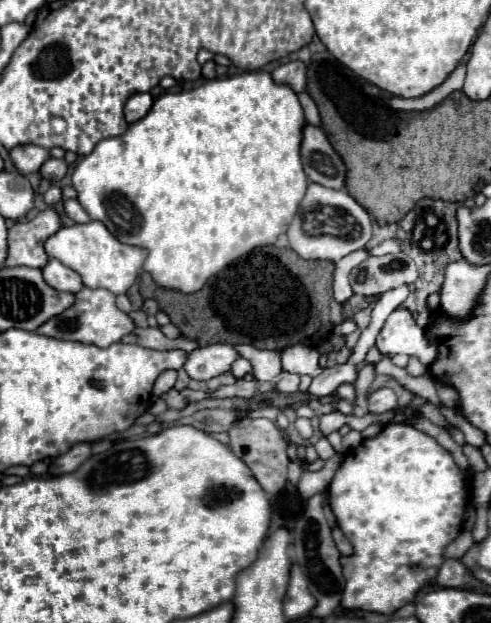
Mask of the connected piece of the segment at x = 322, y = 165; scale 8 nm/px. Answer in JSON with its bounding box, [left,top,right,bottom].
[301,125,347,189]

